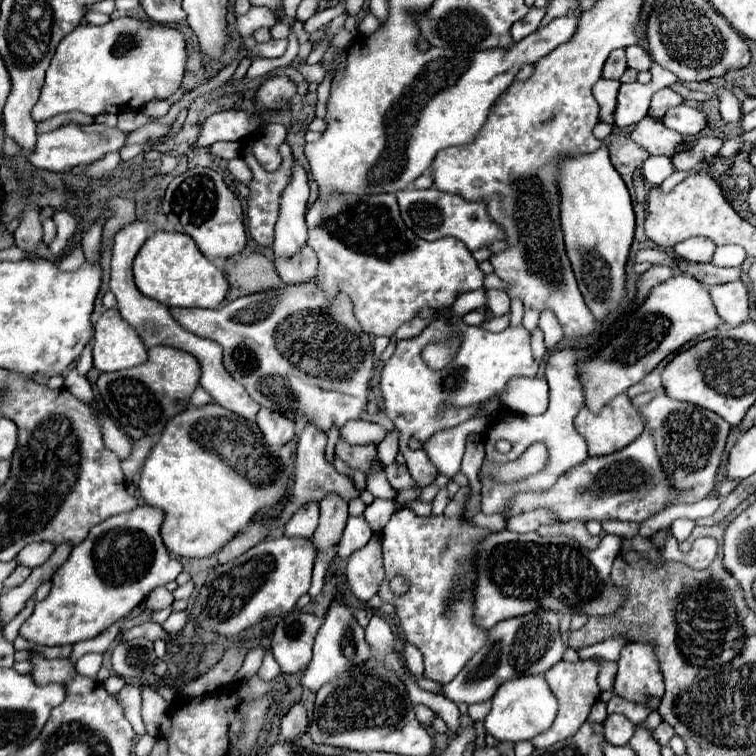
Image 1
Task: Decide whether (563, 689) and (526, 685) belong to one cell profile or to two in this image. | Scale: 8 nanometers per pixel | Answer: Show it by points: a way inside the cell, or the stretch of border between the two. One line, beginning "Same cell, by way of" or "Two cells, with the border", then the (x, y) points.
Two cells, with the border (531, 741), (535, 736), (546, 732), (553, 725), (558, 714), (557, 697), (551, 692), (544, 675)

